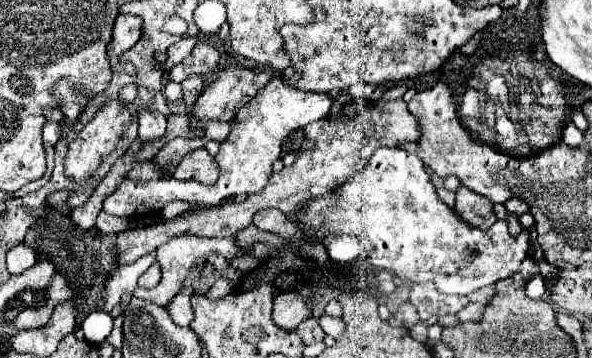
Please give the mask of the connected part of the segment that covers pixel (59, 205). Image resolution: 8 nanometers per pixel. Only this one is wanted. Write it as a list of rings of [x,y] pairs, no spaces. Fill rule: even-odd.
[[[55,191],[53,195],[49,195],[47,203],[49,203],[49,207],[57,209],[59,213],[65,213],[65,215],[69,215],[69,209],[65,207],[65,203],[67,203],[67,197],[69,197],[69,191]]]

